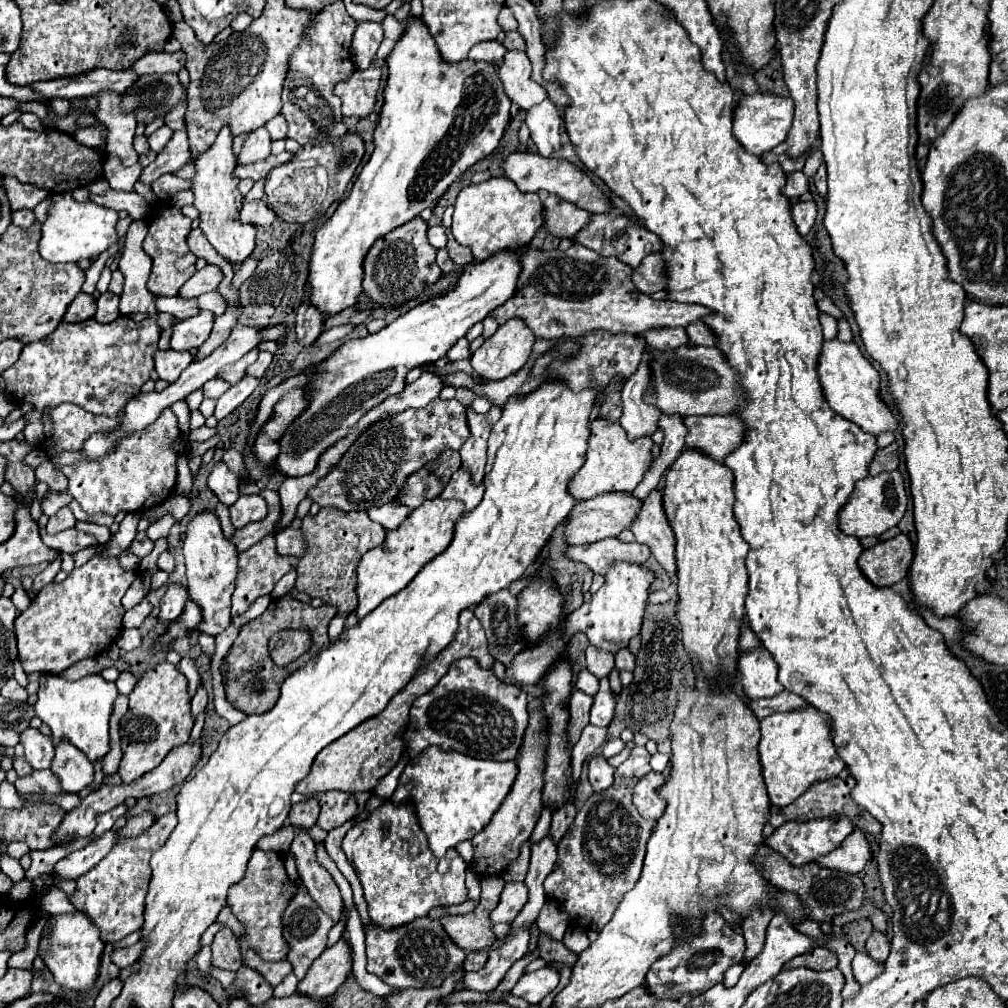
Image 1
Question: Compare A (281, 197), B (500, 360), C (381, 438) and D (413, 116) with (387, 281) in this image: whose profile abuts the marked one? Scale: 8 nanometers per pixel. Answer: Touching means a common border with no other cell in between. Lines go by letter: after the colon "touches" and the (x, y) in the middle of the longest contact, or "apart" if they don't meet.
A: apart
B: apart
C: apart
D: touches (374, 242)

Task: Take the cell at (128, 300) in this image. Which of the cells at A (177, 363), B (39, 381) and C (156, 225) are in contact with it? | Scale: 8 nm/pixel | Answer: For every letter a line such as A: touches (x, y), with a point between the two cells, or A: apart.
A: apart
B: touches (136, 321)
C: touches (150, 258)

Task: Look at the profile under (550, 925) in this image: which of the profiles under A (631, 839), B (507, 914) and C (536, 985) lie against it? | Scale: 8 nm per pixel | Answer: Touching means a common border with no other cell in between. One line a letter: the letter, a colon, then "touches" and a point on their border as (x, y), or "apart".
A: touches (562, 909)
B: apart
C: apart

